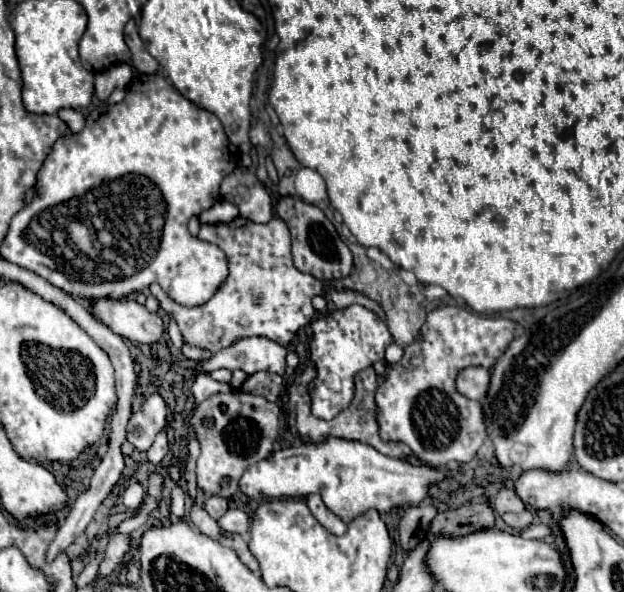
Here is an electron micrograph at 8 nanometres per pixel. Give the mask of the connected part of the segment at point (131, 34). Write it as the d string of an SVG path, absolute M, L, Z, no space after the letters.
M131 19L125 27L125 41L133 53L133 69L139 73L155 73L159 69L159 63L147 53L143 41L139 39L135 19Z

